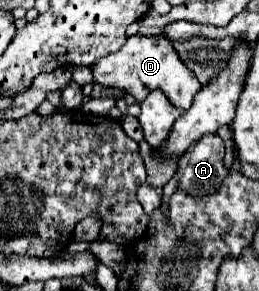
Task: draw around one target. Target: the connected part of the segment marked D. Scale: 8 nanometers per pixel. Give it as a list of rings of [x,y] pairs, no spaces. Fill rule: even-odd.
[[[158,35],[128,37],[116,53],[98,59],[98,63],[92,65],[92,73],[96,83],[124,89],[126,93],[132,93],[136,101],[144,101],[150,91],[162,89],[166,97],[180,109],[188,109],[194,95],[202,89],[198,79],[194,79],[194,75],[190,75],[190,69],[182,63],[182,59],[178,59],[178,53],[174,53],[172,43]]]

